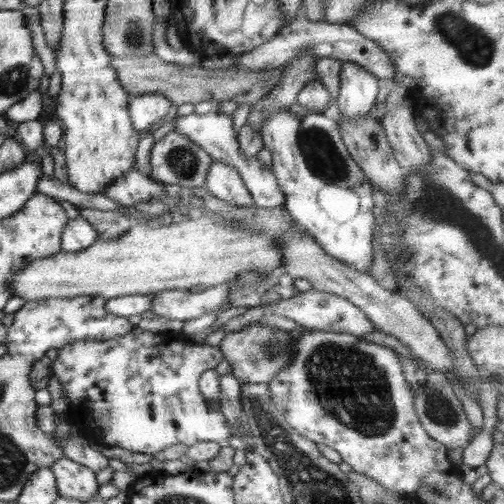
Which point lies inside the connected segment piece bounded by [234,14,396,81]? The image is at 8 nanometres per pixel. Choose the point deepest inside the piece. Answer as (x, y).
(340, 41)

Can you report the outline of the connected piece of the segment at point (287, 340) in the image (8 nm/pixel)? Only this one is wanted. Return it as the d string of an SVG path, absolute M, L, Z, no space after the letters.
M254 323L242 331L227 333L219 348L225 360L232 365L232 374L239 383L270 383L295 358L293 340L299 340L299 332L284 332L280 328Z

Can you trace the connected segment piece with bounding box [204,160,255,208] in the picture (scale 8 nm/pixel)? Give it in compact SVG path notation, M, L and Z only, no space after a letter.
M214 160L210 164L204 185L210 194L220 198L226 204L234 204L240 208L250 208L255 204L238 170L226 162Z

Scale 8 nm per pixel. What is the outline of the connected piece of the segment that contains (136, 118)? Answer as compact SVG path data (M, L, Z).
M162 93L131 96L128 114L132 119L132 127L140 132L149 130L166 116L168 110L172 110L173 105L173 102Z

